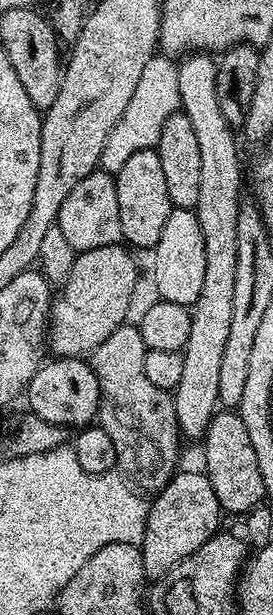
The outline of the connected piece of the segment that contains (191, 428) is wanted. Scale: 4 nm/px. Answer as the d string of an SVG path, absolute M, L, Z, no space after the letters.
M188 54L178 61L177 90L179 91L179 107L193 122L193 130L197 133L197 147L201 150L201 187L197 189L197 206L194 214L197 222L201 222L201 235L205 237L205 279L201 282L201 294L197 294L197 302L190 305L191 329L189 338L183 345L183 361L185 367L181 374L181 382L177 382L175 391L175 413L180 433L195 442L202 441L207 433L209 422L214 418L219 395L219 371L221 358L225 351L225 342L229 338L229 325L233 318L233 289L237 283L237 214L245 184L245 168L239 165L239 148L235 145L236 133L225 122L221 115L221 106L217 103L217 68L216 61L207 54Z

